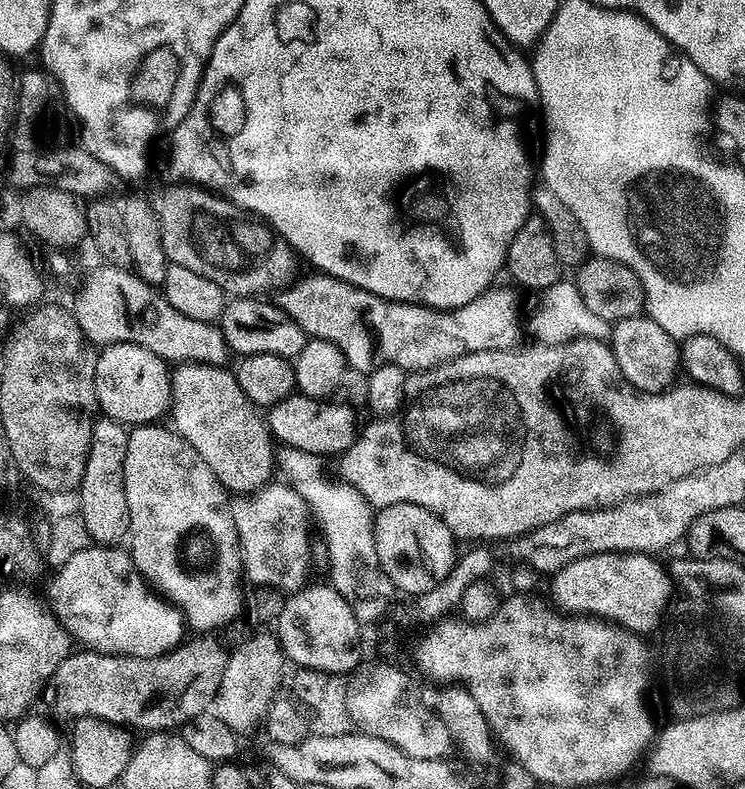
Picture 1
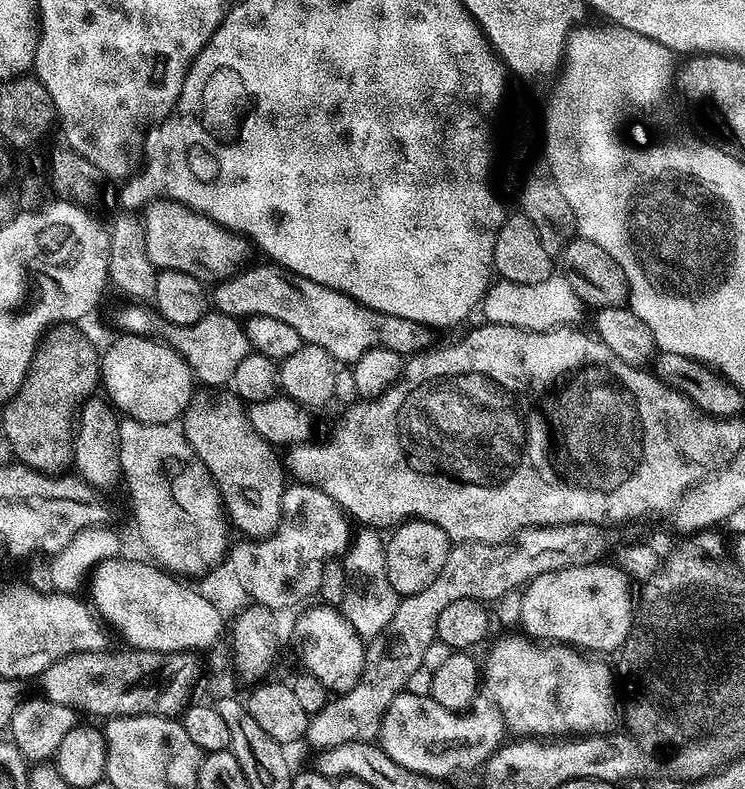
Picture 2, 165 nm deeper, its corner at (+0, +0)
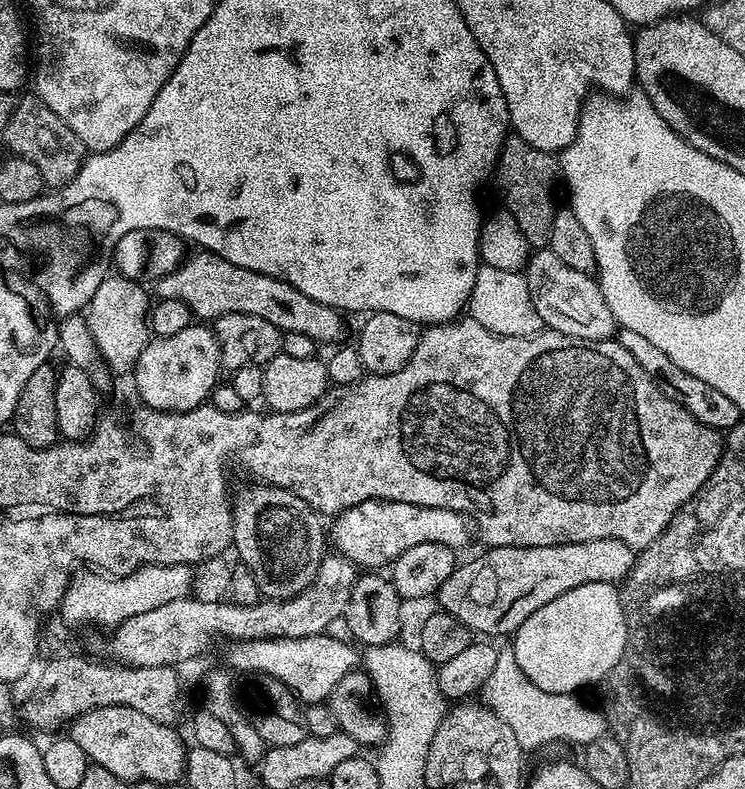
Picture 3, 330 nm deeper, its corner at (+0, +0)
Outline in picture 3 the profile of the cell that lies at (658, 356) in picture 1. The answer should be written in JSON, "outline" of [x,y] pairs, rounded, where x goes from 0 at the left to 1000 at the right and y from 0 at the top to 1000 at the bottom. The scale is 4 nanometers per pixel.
{"outline":[[[740,314],[715,318],[701,349],[706,352],[717,393],[732,417],[783,431],[819,431],[828,425],[830,412],[799,349],[760,337]]]}

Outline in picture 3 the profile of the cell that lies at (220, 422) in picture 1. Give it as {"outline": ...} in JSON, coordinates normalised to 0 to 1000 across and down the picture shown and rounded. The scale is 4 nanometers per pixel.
{"outline":[[[338,611],[334,619],[328,619],[322,625],[315,625],[314,632],[311,634],[311,689],[314,691],[314,700],[317,700],[322,706],[319,706],[321,714],[328,715],[336,722],[336,728],[341,728],[341,738],[346,738],[349,744],[350,757],[362,760],[387,760],[392,755],[397,755],[403,750],[408,750],[416,741],[424,735],[424,729],[430,726],[430,711],[435,708],[438,703],[438,696],[435,696],[435,689],[438,695],[438,669],[430,665],[431,655],[427,653],[424,645],[419,644],[411,638],[405,631],[400,631],[389,621],[383,619],[369,619],[366,613],[350,613],[348,611]]]}

